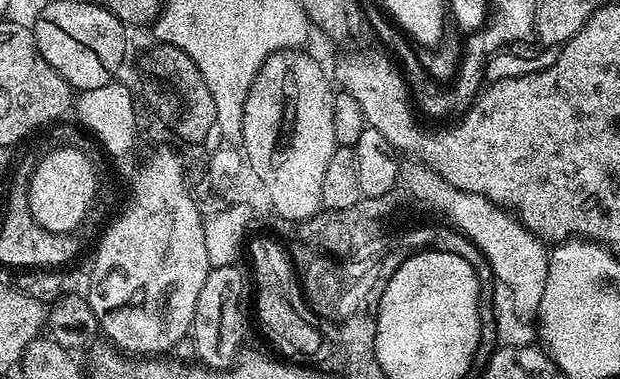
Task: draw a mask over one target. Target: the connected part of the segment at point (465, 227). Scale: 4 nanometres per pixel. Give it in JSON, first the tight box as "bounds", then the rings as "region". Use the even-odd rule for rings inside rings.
{"bounds":[397,158,548,318],"region":[[[409,158],[398,165],[397,183],[402,192],[422,198],[423,209],[431,208],[439,212],[457,231],[468,237],[475,246],[488,258],[494,271],[494,279],[499,285],[506,287],[510,295],[509,307],[517,316],[534,318],[538,316],[540,298],[544,298],[544,284],[548,278],[548,248],[537,236],[533,236],[527,228],[523,228],[518,217],[499,208],[488,198],[471,192],[461,192],[456,186],[444,182],[444,178],[435,176],[431,168],[425,168]]]}

